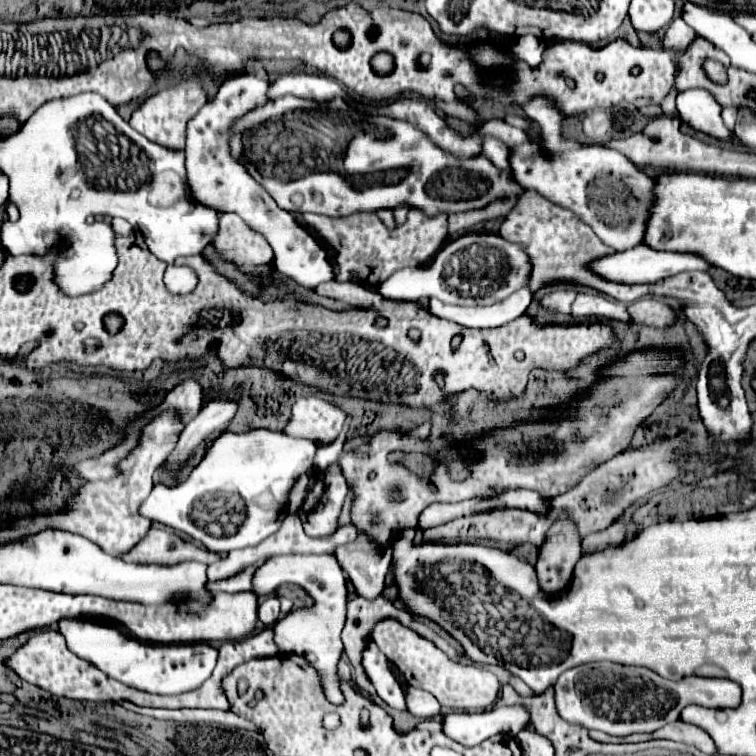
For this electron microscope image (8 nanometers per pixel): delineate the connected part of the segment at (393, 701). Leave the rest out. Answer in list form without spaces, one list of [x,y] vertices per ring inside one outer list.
[[[370,642],[364,650],[362,656],[362,666],[370,678],[370,682],[374,684],[378,696],[396,710],[406,710],[406,702],[404,702],[404,690],[400,686],[400,682],[394,678],[390,664],[386,660],[384,654],[380,654],[378,646],[374,646],[374,642]]]

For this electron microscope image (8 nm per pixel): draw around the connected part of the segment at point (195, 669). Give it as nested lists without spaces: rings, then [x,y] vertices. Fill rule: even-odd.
[[[62,620],[58,622],[60,634],[66,638],[66,646],[80,658],[92,662],[110,678],[138,688],[150,694],[180,694],[198,688],[210,678],[216,658],[214,656],[194,656],[194,644],[182,644],[182,666],[180,666],[180,644],[144,644],[136,638],[126,638],[118,628],[92,620]],[[132,642],[132,646],[126,646]],[[186,650],[186,666],[184,666]],[[190,658],[190,662],[188,662]]]

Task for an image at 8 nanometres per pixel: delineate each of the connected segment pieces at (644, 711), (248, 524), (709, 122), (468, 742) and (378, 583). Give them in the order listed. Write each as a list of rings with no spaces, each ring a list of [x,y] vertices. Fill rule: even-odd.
[[[590,662],[584,666],[576,666],[574,670],[564,672],[556,686],[556,708],[558,714],[572,724],[578,724],[586,730],[600,730],[610,736],[628,736],[636,732],[654,732],[674,720],[678,720],[680,710],[688,704],[700,704],[706,708],[736,708],[740,704],[740,688],[730,680],[716,680],[716,678],[682,678],[678,682],[666,680],[658,674],[654,674],[648,668],[636,668],[636,666],[620,666],[612,662]]]
[[[224,432],[186,482],[176,486],[156,484],[150,496],[138,506],[138,514],[192,536],[210,551],[230,551],[227,556],[236,556],[236,550],[254,548],[279,530],[286,516],[284,502],[288,492],[294,480],[314,466],[314,454],[314,442],[292,438],[284,432]],[[200,526],[234,526],[236,533],[212,536]]]
[[[690,88],[680,92],[676,98],[676,106],[680,120],[684,120],[694,130],[704,132],[708,136],[716,136],[720,140],[732,138],[730,130],[723,123],[722,108],[708,90]]]
[[[502,706],[478,714],[446,714],[444,732],[464,746],[476,746],[494,734],[512,734],[526,728],[528,714],[520,706]]]
[[[358,536],[354,542],[336,548],[336,560],[350,574],[350,580],[362,598],[376,598],[384,590],[390,548],[378,550],[366,536]]]

